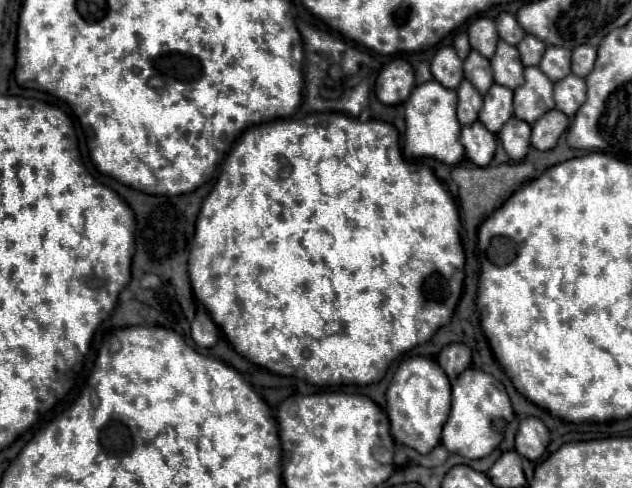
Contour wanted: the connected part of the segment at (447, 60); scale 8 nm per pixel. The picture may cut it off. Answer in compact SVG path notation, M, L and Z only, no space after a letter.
M441 47L431 61L431 73L447 89L457 89L463 79L463 61L453 47Z

